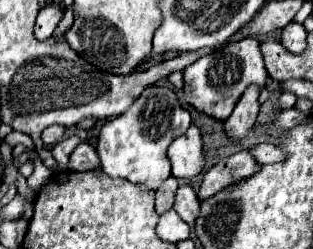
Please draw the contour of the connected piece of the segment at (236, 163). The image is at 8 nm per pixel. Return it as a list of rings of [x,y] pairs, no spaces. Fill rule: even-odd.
[[[240,150],[224,160],[220,160],[216,166],[212,166],[204,174],[204,180],[198,190],[198,198],[208,200],[222,188],[236,184],[240,180],[246,180],[248,176],[254,176],[256,172],[260,172],[260,164],[256,162],[256,158],[248,150]]]

